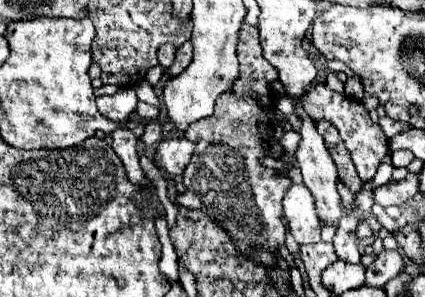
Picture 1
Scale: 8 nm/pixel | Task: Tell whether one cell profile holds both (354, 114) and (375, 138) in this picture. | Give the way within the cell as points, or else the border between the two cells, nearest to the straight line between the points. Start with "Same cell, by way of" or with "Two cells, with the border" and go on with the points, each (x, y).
Same cell, by way of (363, 130)

